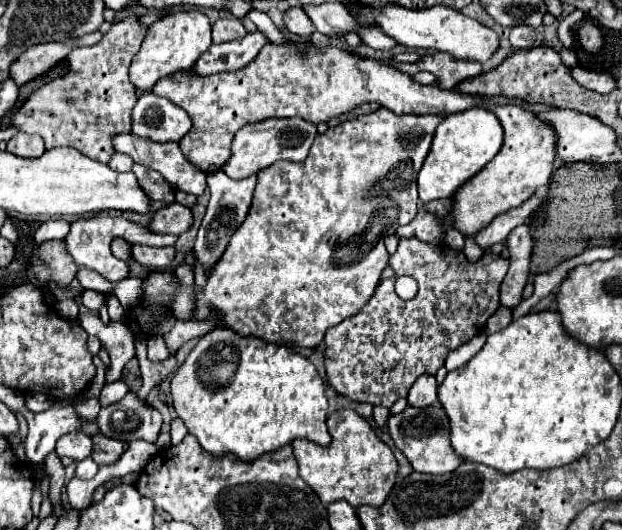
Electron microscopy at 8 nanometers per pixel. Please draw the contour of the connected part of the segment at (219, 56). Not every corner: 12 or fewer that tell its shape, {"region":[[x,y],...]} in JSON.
{"region":[[256,31],[212,45],[192,69],[200,75],[248,65],[268,39]]}

